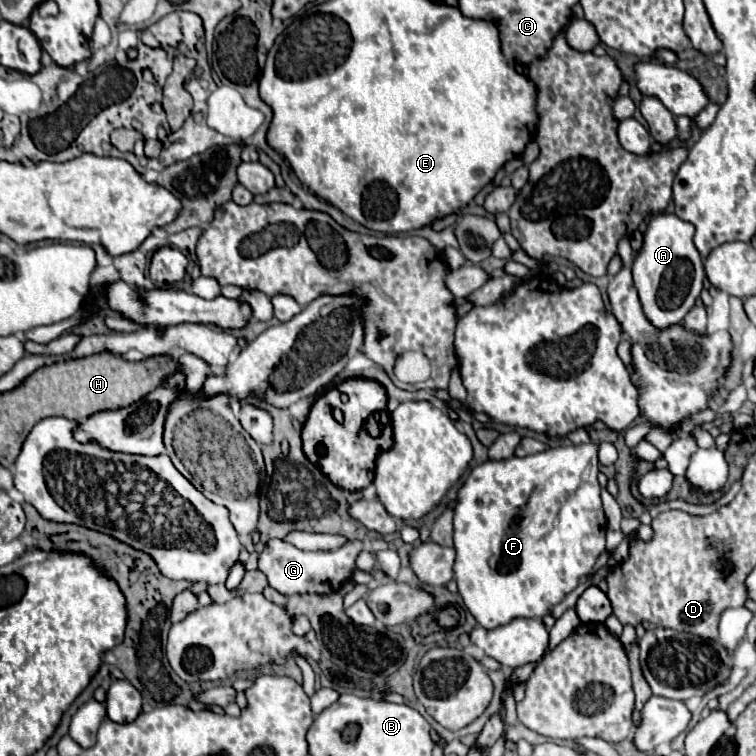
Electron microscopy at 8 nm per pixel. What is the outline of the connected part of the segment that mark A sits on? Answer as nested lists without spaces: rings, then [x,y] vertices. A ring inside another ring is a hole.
[[[675,214],[651,216],[643,238],[643,248],[637,252],[633,262],[633,282],[639,292],[643,312],[659,330],[681,324],[701,294],[705,270],[703,260],[693,244],[693,232],[693,224],[677,218]]]

